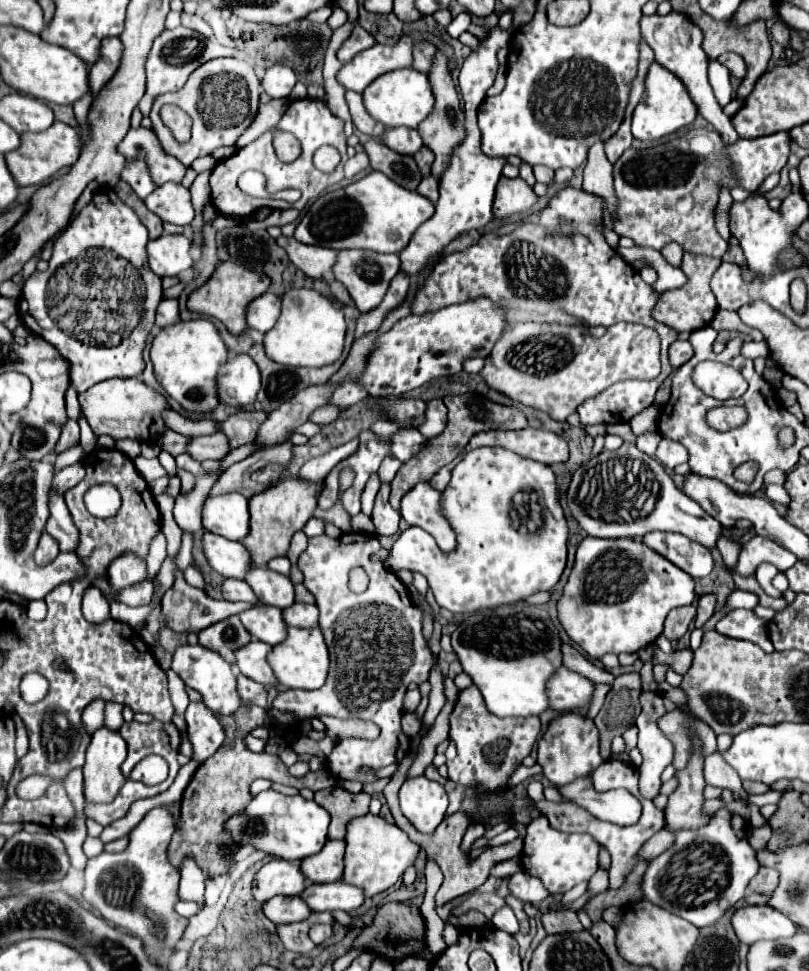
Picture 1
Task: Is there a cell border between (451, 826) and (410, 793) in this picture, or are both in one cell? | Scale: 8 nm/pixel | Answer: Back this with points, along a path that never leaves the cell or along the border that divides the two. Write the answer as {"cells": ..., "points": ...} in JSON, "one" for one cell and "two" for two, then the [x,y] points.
{"cells":"two","points":[[406,778],[399,790],[398,801],[403,816],[419,832],[434,834],[446,817]]}

